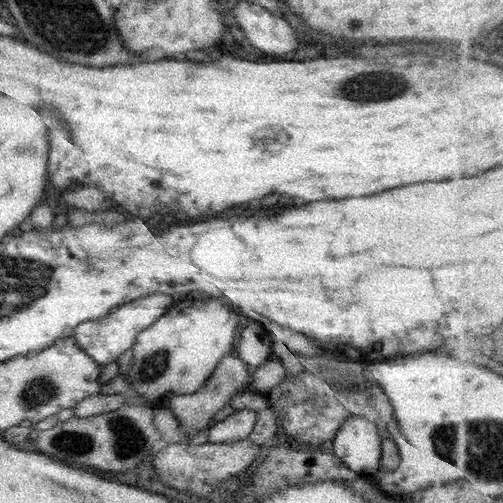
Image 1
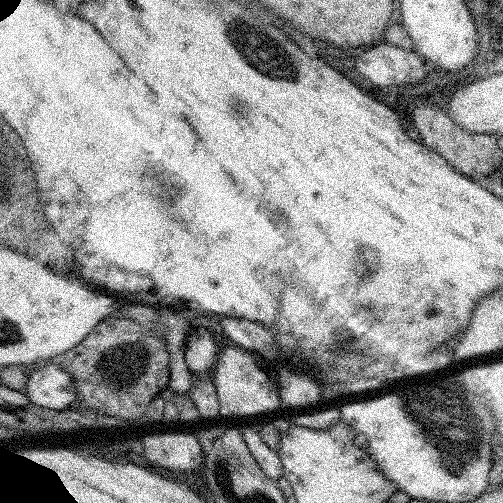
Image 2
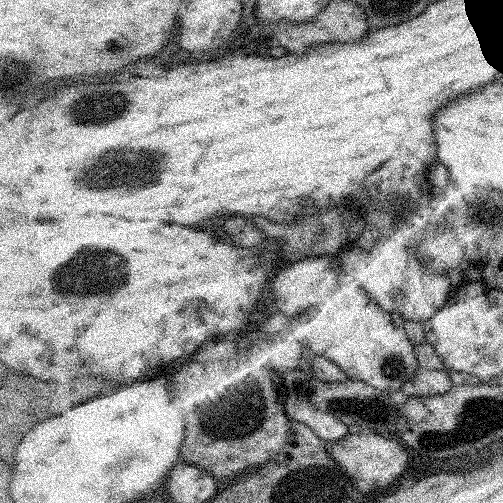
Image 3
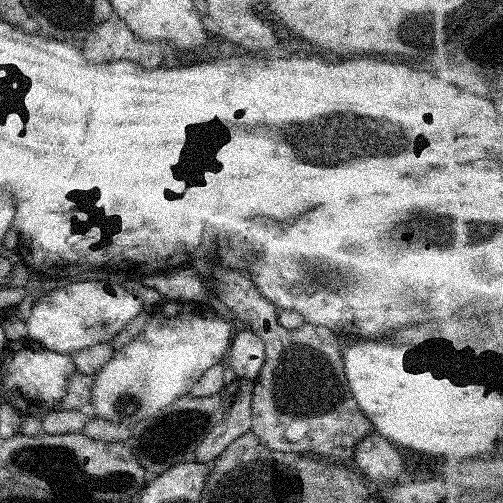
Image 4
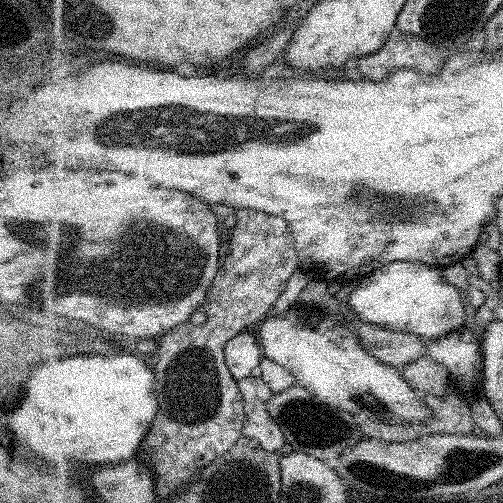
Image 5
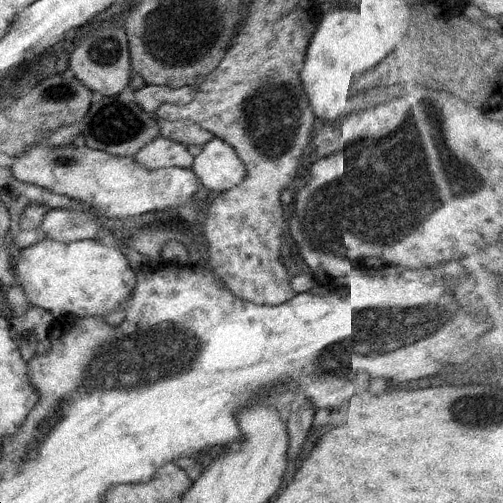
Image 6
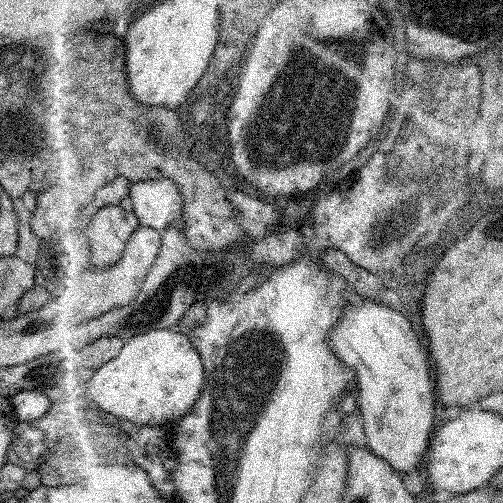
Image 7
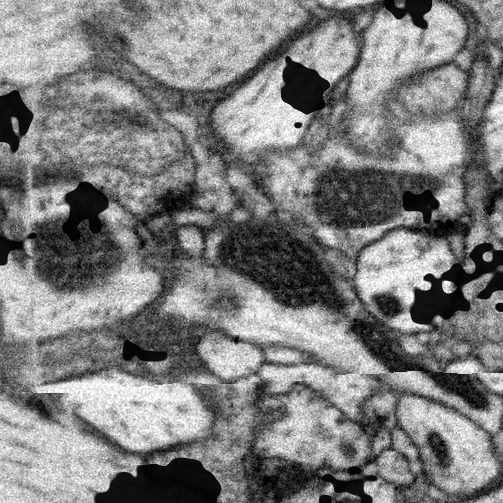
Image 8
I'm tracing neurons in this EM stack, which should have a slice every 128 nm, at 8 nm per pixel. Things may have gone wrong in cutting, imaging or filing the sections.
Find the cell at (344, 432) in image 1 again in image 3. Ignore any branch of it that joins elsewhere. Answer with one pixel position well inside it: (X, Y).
(190, 487)

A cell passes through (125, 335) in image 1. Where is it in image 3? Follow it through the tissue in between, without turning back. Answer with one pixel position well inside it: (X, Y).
(401, 282)

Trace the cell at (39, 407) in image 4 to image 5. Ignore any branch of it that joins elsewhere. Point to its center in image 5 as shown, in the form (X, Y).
(462, 354)

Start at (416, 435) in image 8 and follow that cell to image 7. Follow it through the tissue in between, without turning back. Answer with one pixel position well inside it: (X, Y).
(15, 342)

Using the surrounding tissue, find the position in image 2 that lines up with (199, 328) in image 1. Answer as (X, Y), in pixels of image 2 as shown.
(243, 382)

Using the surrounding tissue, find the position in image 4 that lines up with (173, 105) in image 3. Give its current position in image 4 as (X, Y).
(300, 85)

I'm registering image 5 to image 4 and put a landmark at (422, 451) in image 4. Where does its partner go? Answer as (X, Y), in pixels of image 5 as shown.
(89, 471)

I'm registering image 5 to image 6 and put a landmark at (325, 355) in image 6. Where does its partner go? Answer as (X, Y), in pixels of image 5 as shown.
(216, 143)

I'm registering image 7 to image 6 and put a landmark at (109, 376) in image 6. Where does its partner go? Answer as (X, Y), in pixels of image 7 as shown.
(233, 427)

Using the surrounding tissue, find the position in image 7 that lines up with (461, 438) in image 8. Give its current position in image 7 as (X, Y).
(6, 356)

